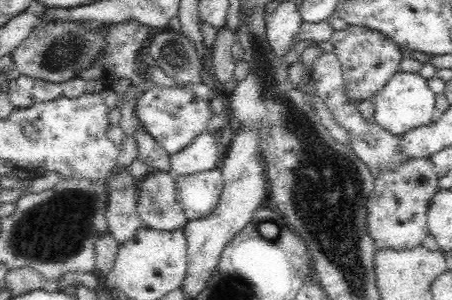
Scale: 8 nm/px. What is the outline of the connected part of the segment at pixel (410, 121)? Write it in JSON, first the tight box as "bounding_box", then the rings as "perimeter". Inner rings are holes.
{"bounding_box":[372,71,435,138],"perimeter":[[[397,71],[381,89],[377,89],[377,93],[372,97],[375,123],[386,133],[399,138],[419,127],[427,127],[432,124],[432,115],[435,109],[434,96],[427,80],[421,74]]]}

